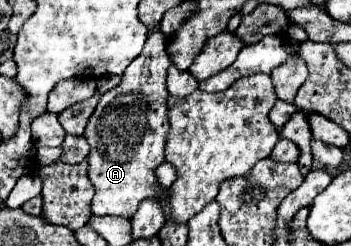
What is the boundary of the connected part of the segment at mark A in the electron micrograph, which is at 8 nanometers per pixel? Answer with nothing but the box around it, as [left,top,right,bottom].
[84,28,172,218]

